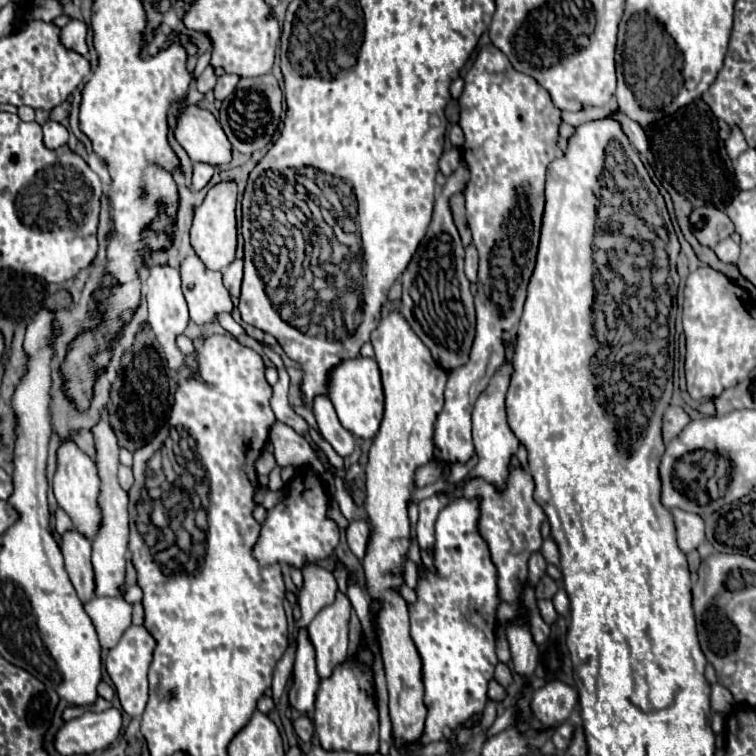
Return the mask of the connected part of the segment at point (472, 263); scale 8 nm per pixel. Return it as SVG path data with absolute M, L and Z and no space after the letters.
M469 245L465 249L465 275L469 281L477 281L477 249Z

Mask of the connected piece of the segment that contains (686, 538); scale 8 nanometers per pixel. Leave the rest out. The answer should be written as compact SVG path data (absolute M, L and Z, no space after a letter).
M673 509L671 513L675 519L677 533L679 533L679 549L683 553L697 549L697 545L701 545L705 541L703 519L699 515L693 515L693 513L687 513L681 509Z

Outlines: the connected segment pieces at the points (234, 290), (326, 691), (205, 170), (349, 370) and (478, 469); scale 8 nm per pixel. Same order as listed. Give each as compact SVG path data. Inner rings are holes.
M235 259L229 267L225 267L223 271L223 283L229 291L229 295L237 301L241 295L241 279L243 279L243 261Z
M355 659L335 667L333 675L329 679L323 679L317 691L317 701L315 701L315 731L319 737L319 743L325 751L353 751L357 755L375 755L379 751L379 713L377 713L377 703L361 689L361 679L363 673L357 669Z
M195 163L193 165L193 189L195 191L201 191L213 177L215 169L211 165L205 165L205 163Z
M349 359L331 371L329 399L339 415L339 421L353 435L373 439L383 419L383 385L375 359Z
M505 333L503 339L509 345L509 355L507 355L507 365L503 365L491 379L489 387L481 393L473 407L473 441L475 441L475 451L477 451L477 465L473 469L473 475L485 479L499 491L505 489L507 477L509 477L509 465L511 457L517 453L519 439L513 435L513 431L507 425L507 415L505 415L505 393L509 387L509 377L511 377L511 343L513 343L513 333Z

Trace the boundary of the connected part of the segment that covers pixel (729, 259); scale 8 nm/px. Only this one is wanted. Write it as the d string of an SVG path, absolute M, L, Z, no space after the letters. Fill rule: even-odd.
M729 237L729 239L723 239L721 243L717 243L717 247L715 247L715 255L721 259L721 261L725 261L725 263L737 263L737 259L739 259L739 245Z

